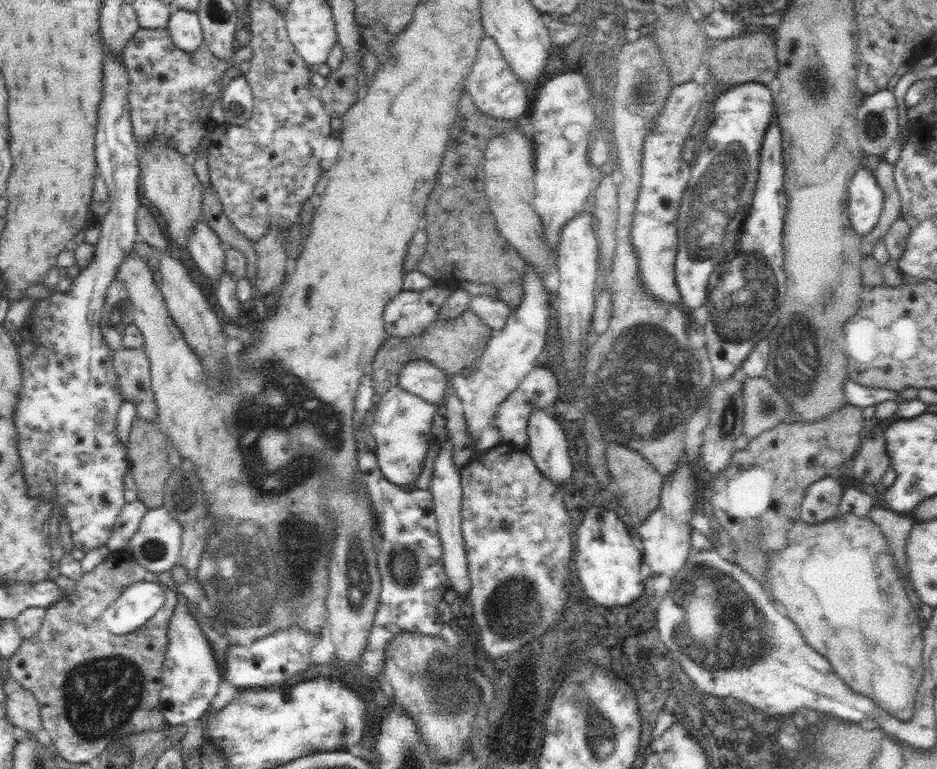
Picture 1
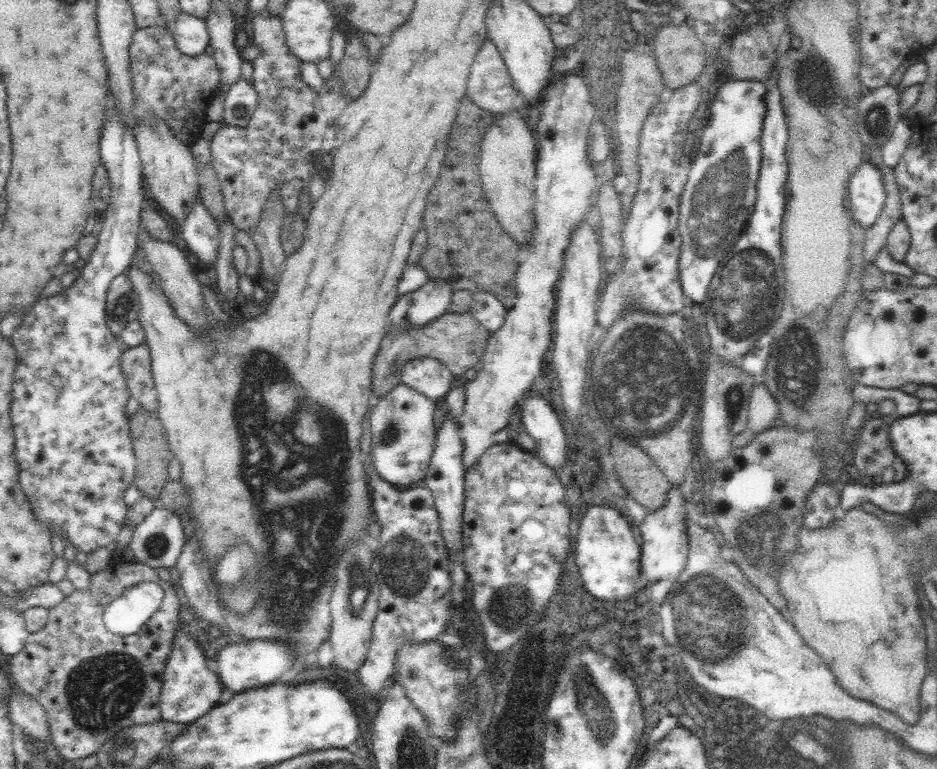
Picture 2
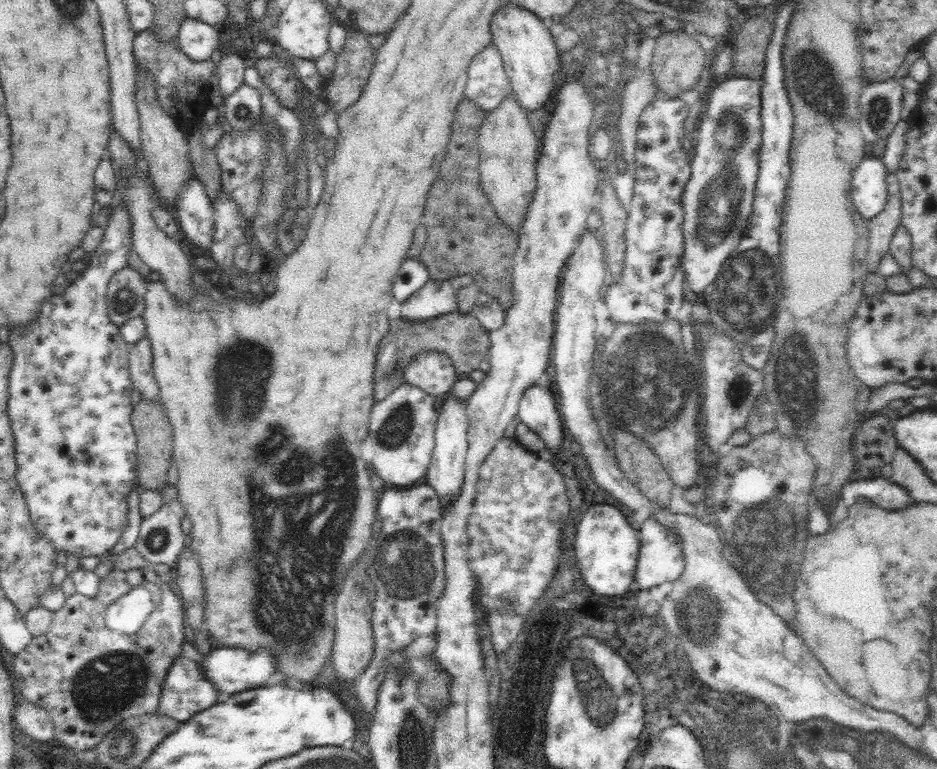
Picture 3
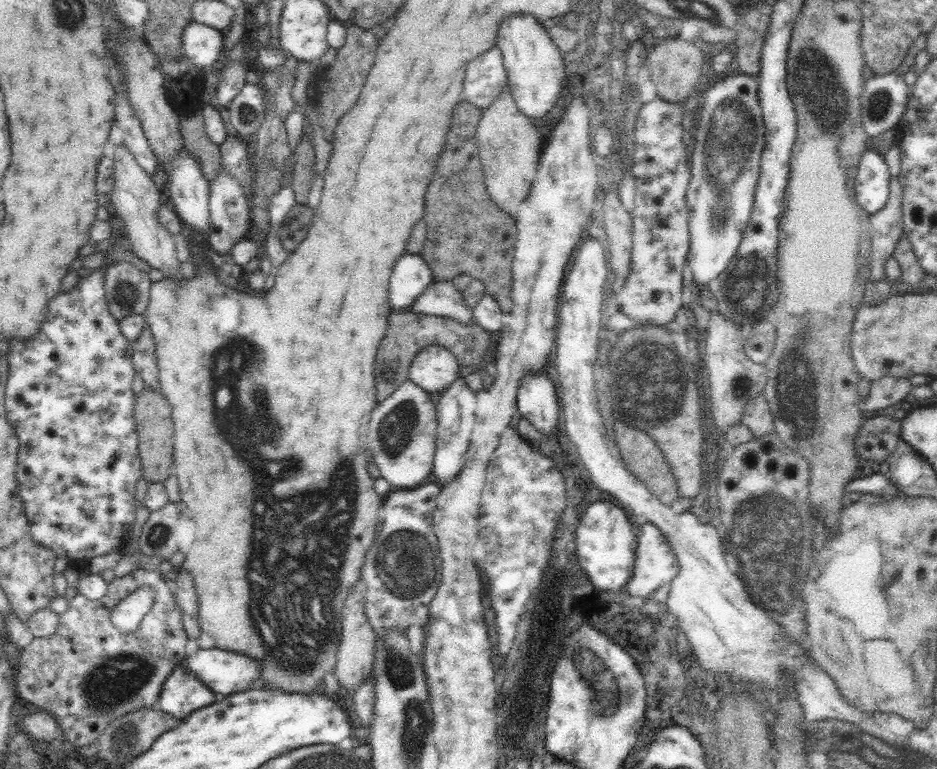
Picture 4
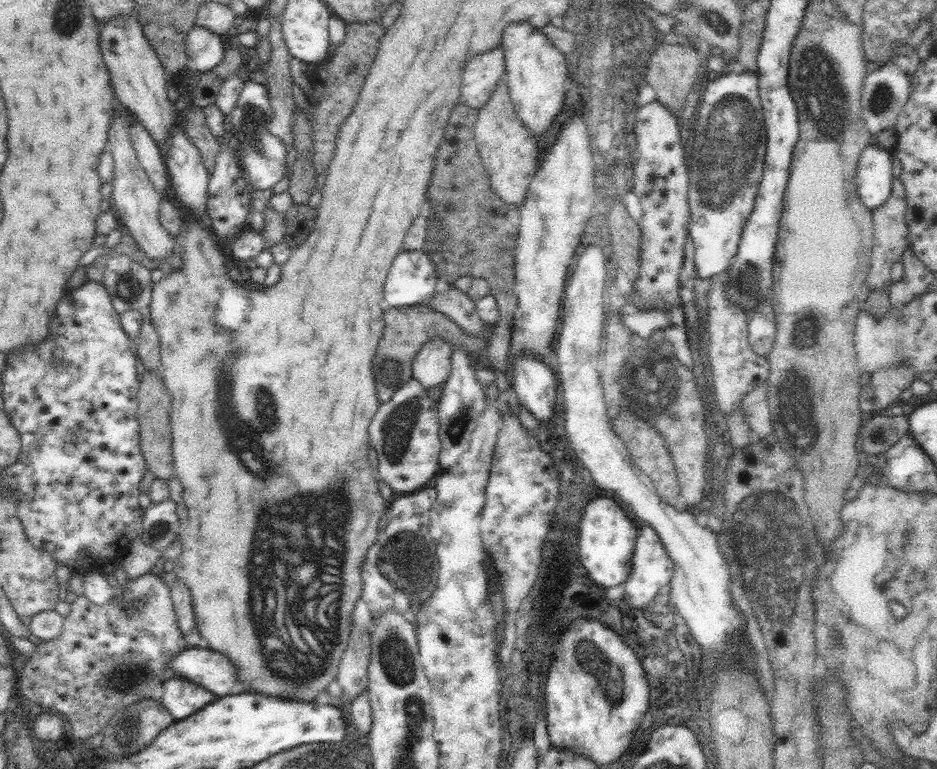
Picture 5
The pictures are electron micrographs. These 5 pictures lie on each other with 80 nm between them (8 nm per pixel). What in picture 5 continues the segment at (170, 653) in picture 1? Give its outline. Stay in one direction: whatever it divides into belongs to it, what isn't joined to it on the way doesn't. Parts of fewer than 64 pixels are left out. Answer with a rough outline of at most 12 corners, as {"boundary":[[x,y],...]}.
{"boundary":[[168,678],[161,703],[176,721],[214,701],[213,692]]}

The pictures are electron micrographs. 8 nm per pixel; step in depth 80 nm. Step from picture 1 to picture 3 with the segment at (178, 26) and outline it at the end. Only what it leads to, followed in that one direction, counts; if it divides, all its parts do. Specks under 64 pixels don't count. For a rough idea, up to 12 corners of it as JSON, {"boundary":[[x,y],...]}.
{"boundary":[[186,17],[177,45],[193,61],[219,48],[219,29]]}

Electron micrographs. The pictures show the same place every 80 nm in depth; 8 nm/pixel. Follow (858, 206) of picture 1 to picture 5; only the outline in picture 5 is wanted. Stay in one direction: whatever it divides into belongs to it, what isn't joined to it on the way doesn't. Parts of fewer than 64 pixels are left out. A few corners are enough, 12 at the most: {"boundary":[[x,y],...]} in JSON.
{"boundary":[[866,146],[857,164],[859,197],[870,209],[891,195],[893,150]]}

